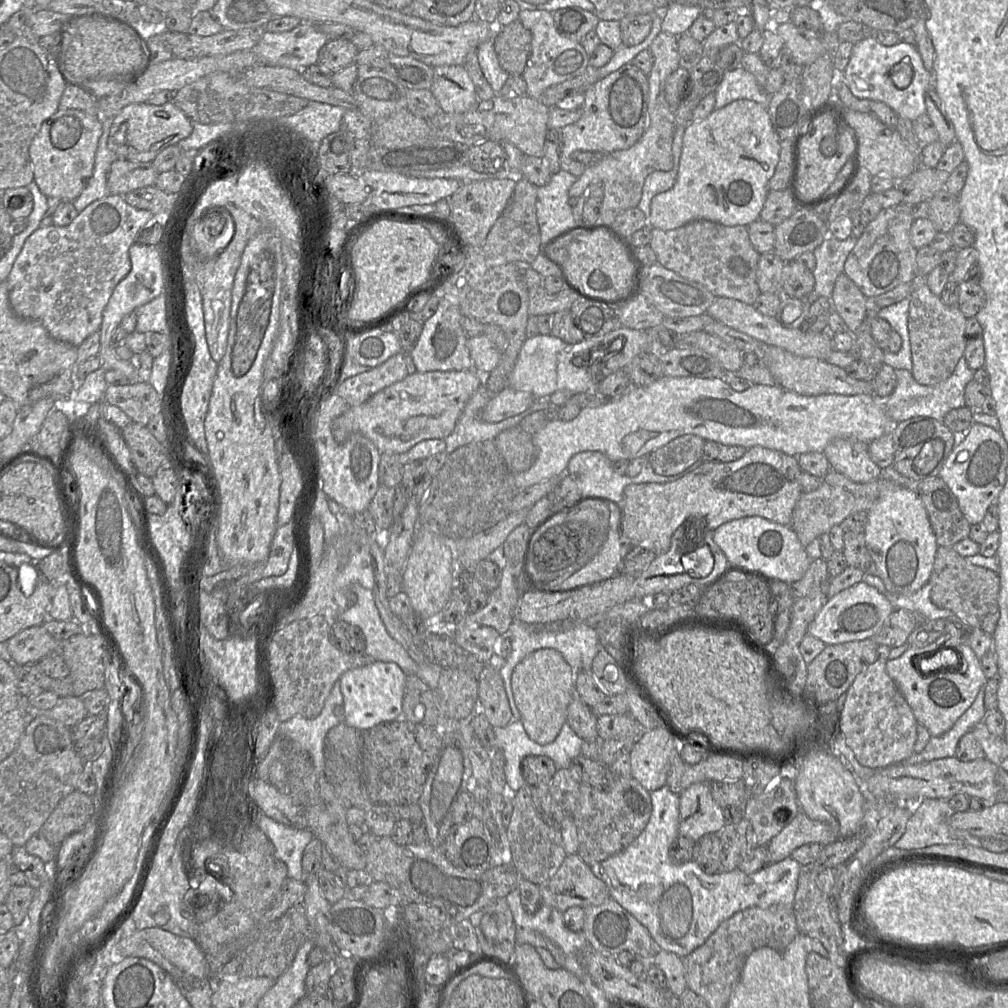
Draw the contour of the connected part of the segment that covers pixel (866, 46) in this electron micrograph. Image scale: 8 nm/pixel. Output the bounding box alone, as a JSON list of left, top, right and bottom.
[838,36,933,121]

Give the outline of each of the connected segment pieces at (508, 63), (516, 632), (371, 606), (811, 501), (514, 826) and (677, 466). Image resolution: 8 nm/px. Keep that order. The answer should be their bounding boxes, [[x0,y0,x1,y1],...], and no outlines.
[[493,19,531,76],[495,620,603,722],[338,583,442,690],[791,469,879,547],[506,785,566,885],[649,434,704,475]]

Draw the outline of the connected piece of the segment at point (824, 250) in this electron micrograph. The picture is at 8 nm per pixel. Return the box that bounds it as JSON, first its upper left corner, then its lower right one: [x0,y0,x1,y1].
[806,235,857,307]

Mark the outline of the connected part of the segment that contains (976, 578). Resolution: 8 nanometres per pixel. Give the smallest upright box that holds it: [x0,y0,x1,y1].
[929,547,999,628]

